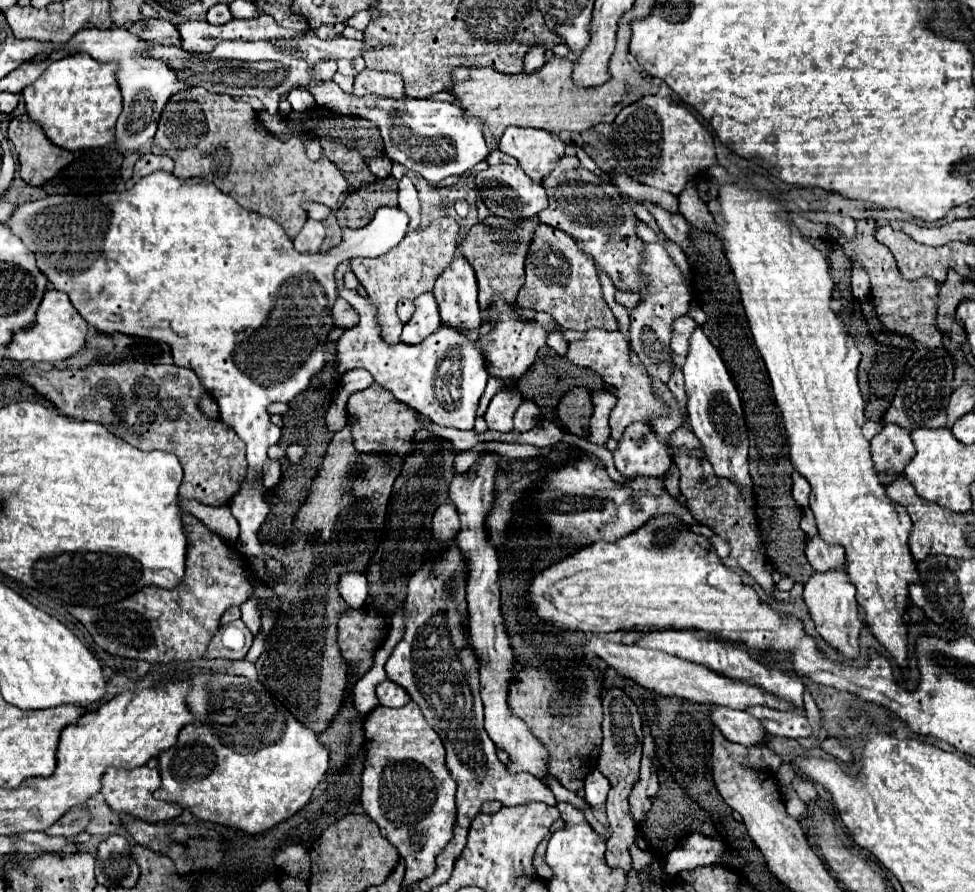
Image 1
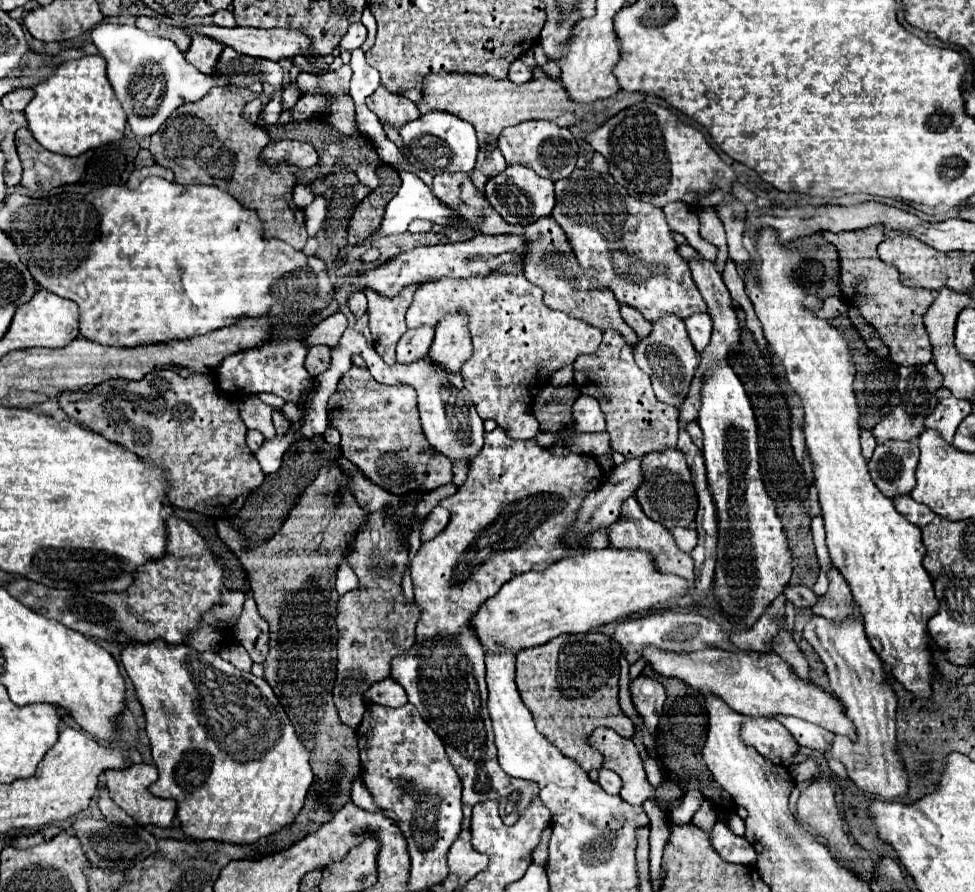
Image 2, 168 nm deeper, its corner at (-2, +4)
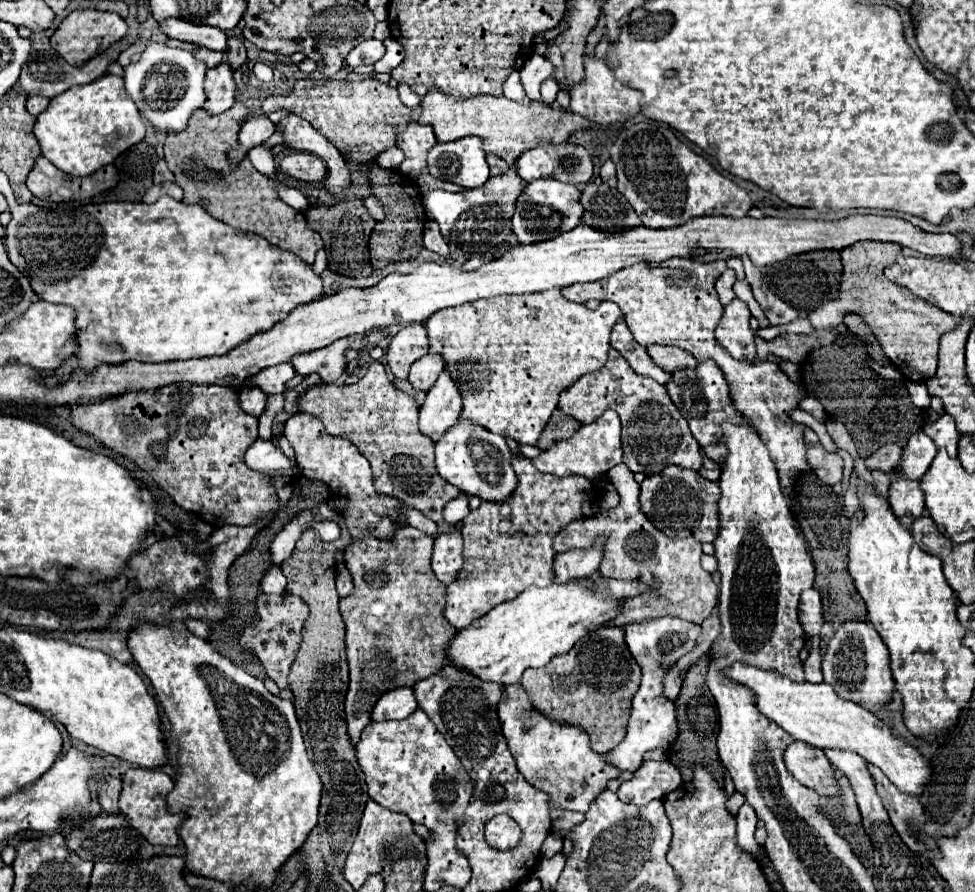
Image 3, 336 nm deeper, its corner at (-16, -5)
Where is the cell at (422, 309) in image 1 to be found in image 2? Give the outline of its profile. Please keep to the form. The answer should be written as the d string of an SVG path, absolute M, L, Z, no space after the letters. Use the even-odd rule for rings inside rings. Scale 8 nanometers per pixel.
M426 324L414 330L406 330L406 334L398 342L396 360L410 362L410 360L418 360L418 356L426 356L432 340L434 340L434 326Z

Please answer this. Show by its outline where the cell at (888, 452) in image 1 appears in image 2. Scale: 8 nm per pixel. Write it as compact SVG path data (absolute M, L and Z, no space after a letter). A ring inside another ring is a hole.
M886 440L876 446L872 458L868 460L874 484L888 498L908 494L914 488L916 464L918 446L912 440Z

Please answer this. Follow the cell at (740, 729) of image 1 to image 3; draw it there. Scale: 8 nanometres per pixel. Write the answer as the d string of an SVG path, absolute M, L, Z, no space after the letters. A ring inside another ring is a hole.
M794 741L784 753L784 763L788 765L788 771L800 779L800 783L816 789L816 793L826 797L828 803L832 803L832 797L840 797L834 767L822 749Z

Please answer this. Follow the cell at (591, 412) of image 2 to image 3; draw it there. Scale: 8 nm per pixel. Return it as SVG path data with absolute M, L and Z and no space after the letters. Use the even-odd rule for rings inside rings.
M606 411L600 419L590 425L582 425L570 439L554 443L550 449L542 451L532 459L532 465L542 473L552 473L558 477L582 475L586 479L602 477L606 471L622 463L622 443L620 443L620 419L616 413Z

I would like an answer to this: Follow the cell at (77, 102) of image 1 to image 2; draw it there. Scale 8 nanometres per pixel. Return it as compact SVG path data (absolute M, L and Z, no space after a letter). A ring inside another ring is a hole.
M100 54L66 60L50 76L32 86L34 98L24 114L32 136L50 152L78 156L90 148L118 142L124 136L126 114L106 78L106 60Z

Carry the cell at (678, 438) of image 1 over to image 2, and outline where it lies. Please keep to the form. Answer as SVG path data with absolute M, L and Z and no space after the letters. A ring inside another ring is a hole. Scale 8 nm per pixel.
M666 448L666 450L650 452L644 456L644 482L636 492L636 500L640 502L644 514L660 522L664 528L672 528L672 526L686 528L694 520L698 498L692 486L690 468L686 464L686 458L678 448Z

